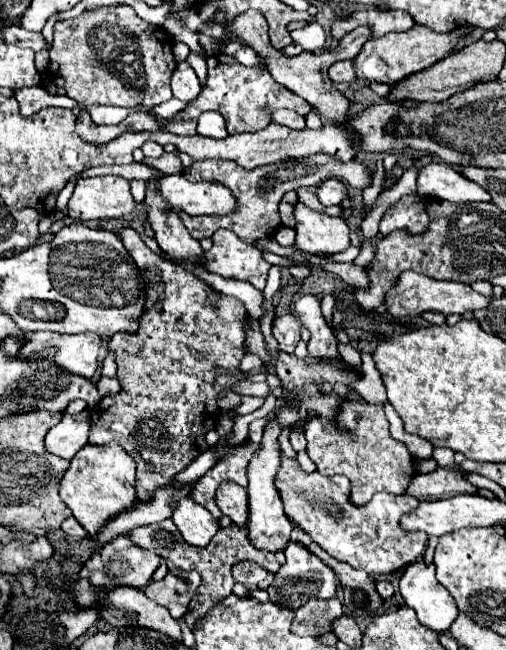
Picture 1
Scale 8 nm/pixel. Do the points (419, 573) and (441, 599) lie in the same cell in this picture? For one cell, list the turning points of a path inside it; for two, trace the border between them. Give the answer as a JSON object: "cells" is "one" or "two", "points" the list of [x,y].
{"cells":"one","points":[[421,593]]}

